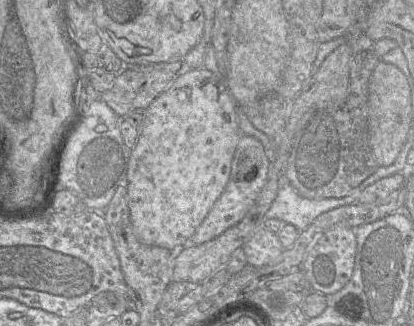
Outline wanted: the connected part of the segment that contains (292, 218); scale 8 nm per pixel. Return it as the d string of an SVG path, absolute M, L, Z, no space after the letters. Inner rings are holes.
M282 176L278 182L277 196L265 217L279 219L295 226L299 231L305 230L319 215L336 207L352 204L352 198L360 191L357 186L344 197L307 199L298 194L286 176Z

